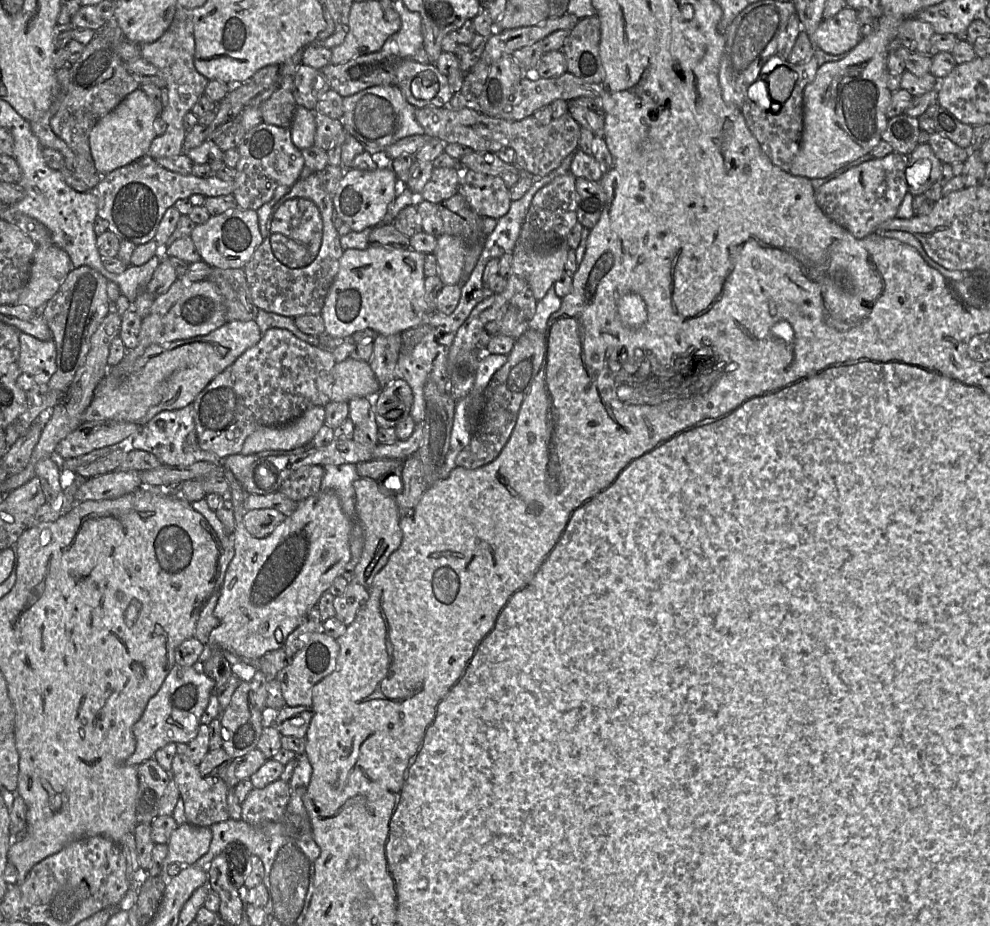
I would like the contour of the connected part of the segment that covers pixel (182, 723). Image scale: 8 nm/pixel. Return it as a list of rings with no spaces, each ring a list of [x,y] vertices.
[[[174,665],[133,726],[136,747],[133,754],[127,758],[126,765],[138,766],[153,758],[154,753],[168,743],[188,744],[193,740],[201,724],[200,718],[211,694],[215,693],[215,688],[215,682],[203,671],[197,671],[193,666]]]

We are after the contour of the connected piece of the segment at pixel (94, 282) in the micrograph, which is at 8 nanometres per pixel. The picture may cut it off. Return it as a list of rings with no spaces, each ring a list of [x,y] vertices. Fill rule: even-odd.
[[[89,266],[74,268],[42,308],[42,316],[56,346],[56,371],[48,383],[49,390],[67,392],[77,370],[85,362],[92,335],[113,308],[107,296],[107,282],[102,274]]]

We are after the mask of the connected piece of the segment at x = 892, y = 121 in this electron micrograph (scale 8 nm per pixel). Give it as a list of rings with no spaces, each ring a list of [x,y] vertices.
[[[904,114],[888,119],[881,139],[888,142],[895,152],[910,155],[919,145],[918,118]]]

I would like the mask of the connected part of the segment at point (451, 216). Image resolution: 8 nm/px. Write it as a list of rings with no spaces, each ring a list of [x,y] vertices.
[[[460,192],[440,202],[437,207],[443,221],[443,234],[457,236],[466,245],[461,286],[468,280],[485,244],[487,235],[483,232],[483,217],[470,208]]]

